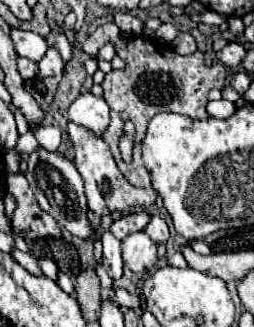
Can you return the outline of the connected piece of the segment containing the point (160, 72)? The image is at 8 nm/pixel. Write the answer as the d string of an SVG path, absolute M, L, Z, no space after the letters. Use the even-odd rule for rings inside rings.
M105 23L97 27L83 42L82 49L95 57L99 49L105 43L113 43L115 51L121 59L127 61L127 67L123 71L111 71L105 75L103 91L105 101L111 109L111 123L107 131L103 133L103 141L111 147L114 159L125 175L125 179L135 187L151 187L149 171L145 169L141 159L141 147L143 137L147 133L147 123L153 119L155 113L161 111L173 111L187 115L191 119L207 119L207 95L211 89L223 89L227 69L223 63L215 61L213 67L205 67L203 53L197 51L193 55L179 55L171 49L171 45L163 45L157 41L151 41L147 37L121 37L121 31L115 23ZM125 121L133 121L135 125L135 145L133 145L133 159L131 163L125 163L119 151L119 139L121 129Z

